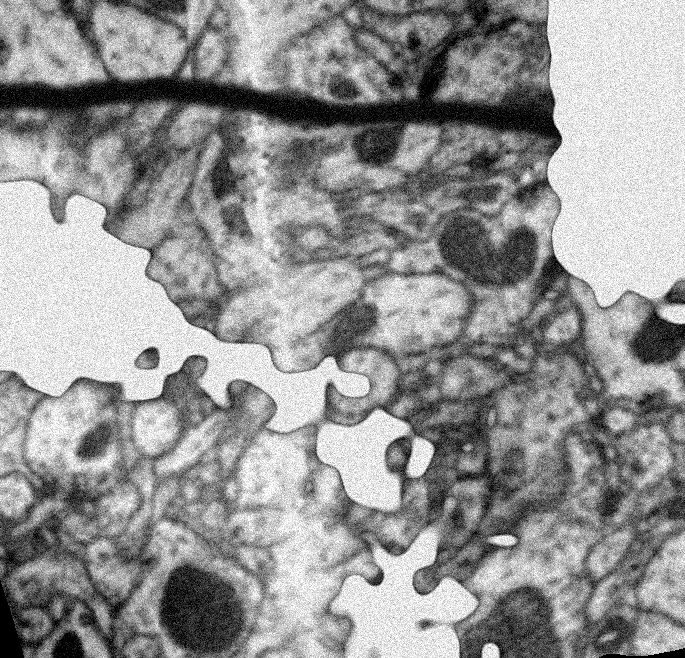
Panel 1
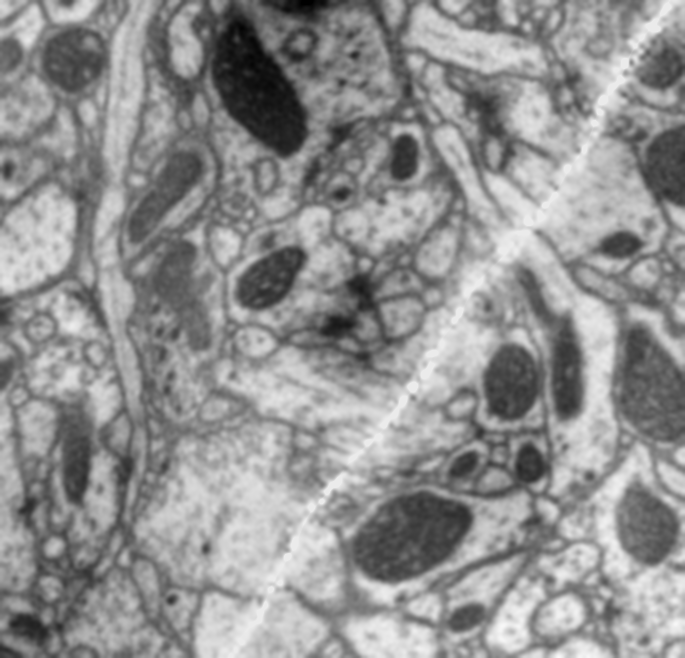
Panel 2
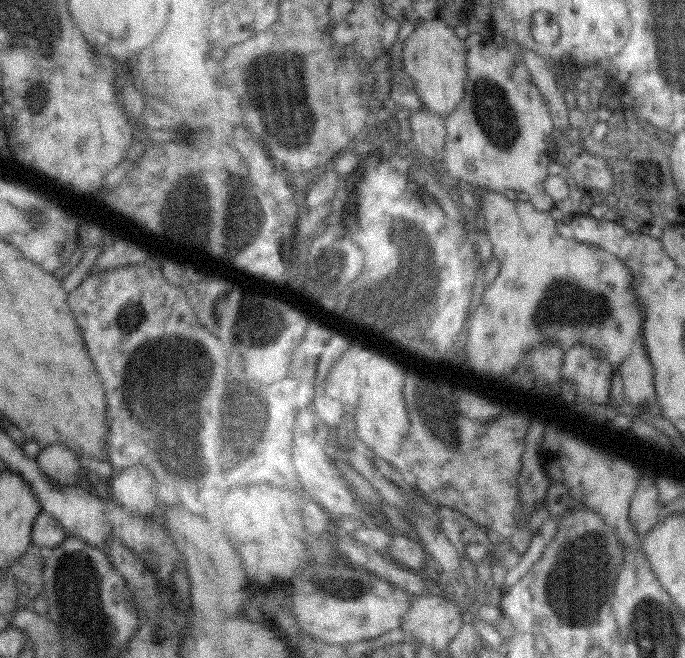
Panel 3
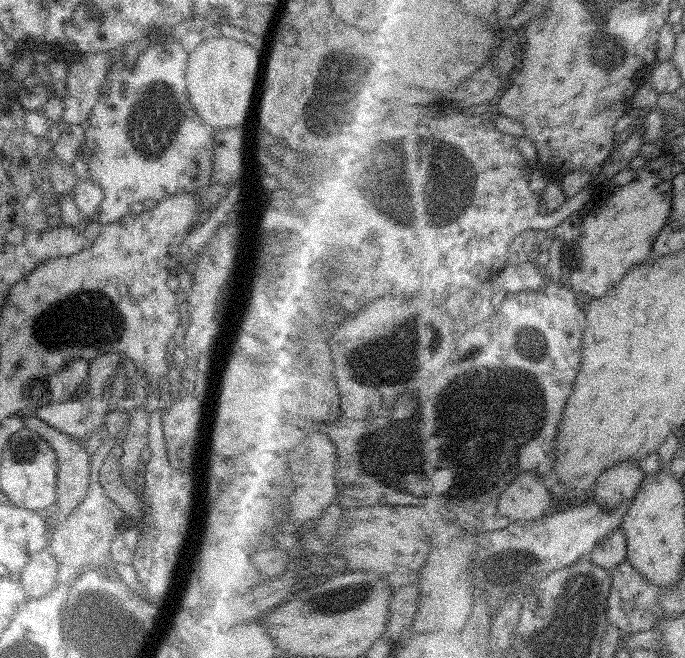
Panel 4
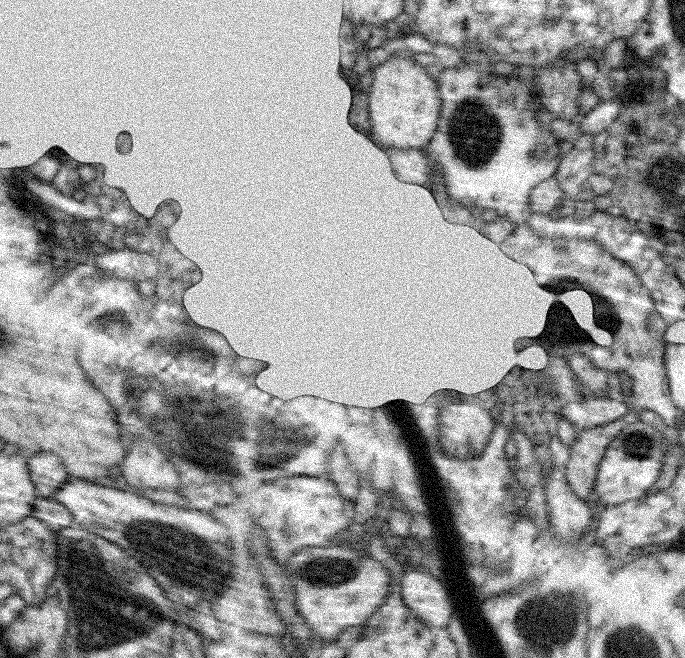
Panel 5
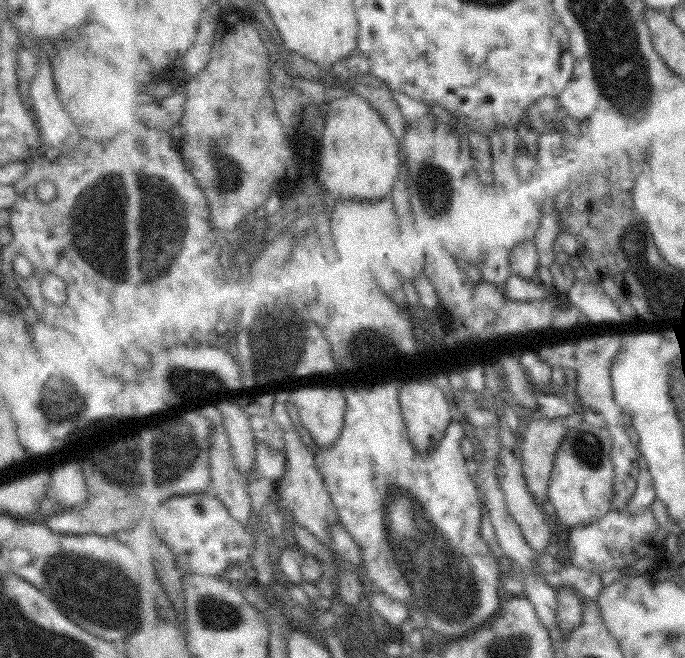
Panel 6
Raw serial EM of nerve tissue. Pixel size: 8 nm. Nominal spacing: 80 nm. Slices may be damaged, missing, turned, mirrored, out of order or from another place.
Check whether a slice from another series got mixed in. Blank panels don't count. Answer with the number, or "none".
2

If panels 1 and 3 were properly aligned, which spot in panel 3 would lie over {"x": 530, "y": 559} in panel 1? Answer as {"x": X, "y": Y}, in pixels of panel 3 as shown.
{"x": 654, "y": 306}

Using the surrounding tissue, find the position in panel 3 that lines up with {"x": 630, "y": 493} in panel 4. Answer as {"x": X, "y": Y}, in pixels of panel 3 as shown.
{"x": 43, "y": 483}

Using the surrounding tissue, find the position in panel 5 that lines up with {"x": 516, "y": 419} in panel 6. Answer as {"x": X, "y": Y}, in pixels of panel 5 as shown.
{"x": 569, "y": 423}

